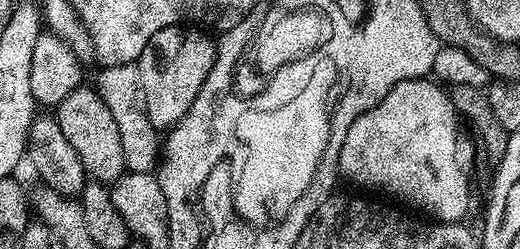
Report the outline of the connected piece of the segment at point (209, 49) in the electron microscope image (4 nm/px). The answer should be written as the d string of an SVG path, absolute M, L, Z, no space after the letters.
M181 23L158 31L146 43L138 62L142 104L158 131L171 130L179 123L186 111L190 111L198 91L202 91L202 83L206 83L206 75L210 75L216 62L217 42L207 35L199 28Z

